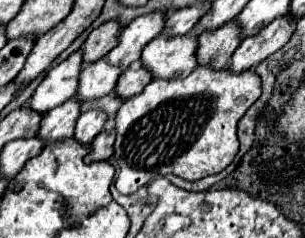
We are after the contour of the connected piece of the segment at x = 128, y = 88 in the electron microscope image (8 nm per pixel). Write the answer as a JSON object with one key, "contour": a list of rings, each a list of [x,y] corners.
{"contour":[[[139,66],[137,70],[135,68],[127,68],[119,76],[119,82],[115,86],[115,96],[127,100],[127,98],[139,94],[149,82],[151,82],[151,74],[143,66]]]}

